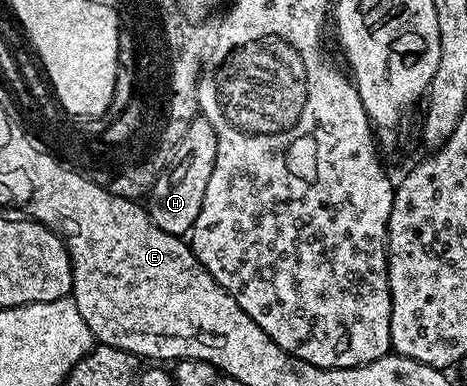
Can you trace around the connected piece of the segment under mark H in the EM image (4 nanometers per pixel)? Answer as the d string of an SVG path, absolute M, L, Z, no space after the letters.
M197 117L188 126L184 141L174 151L168 170L163 178L156 181L148 196L150 219L164 233L185 236L194 227L196 217L200 217L200 205L204 205L204 189L208 189L208 177L216 161L216 133L207 119Z

